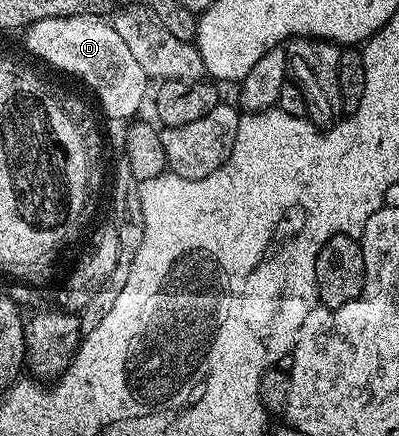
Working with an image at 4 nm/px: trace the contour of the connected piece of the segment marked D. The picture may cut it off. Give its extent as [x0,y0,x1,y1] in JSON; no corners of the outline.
[25,16,148,122]

